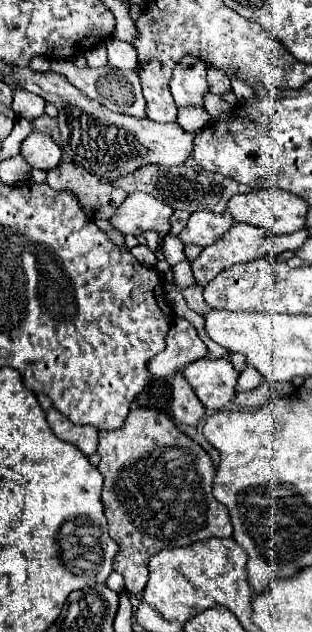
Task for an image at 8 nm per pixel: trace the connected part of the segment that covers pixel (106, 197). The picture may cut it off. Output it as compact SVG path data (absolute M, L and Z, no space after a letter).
M60 162L56 168L48 170L46 182L54 190L74 192L82 202L84 212L94 220L110 220L128 196L128 192L124 192L122 188L104 182L96 174L72 162Z

